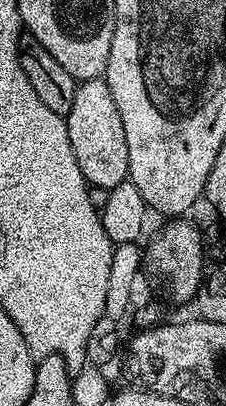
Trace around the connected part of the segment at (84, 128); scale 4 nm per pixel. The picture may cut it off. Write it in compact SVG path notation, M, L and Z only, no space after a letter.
M102 77L81 82L76 91L76 99L72 99L72 111L66 116L68 127L68 143L72 143L72 155L76 155L76 163L80 163L80 171L86 184L95 189L111 189L129 178L128 171L128 139L124 135L124 123L120 119L120 110L116 107L116 99L112 99L112 91Z

